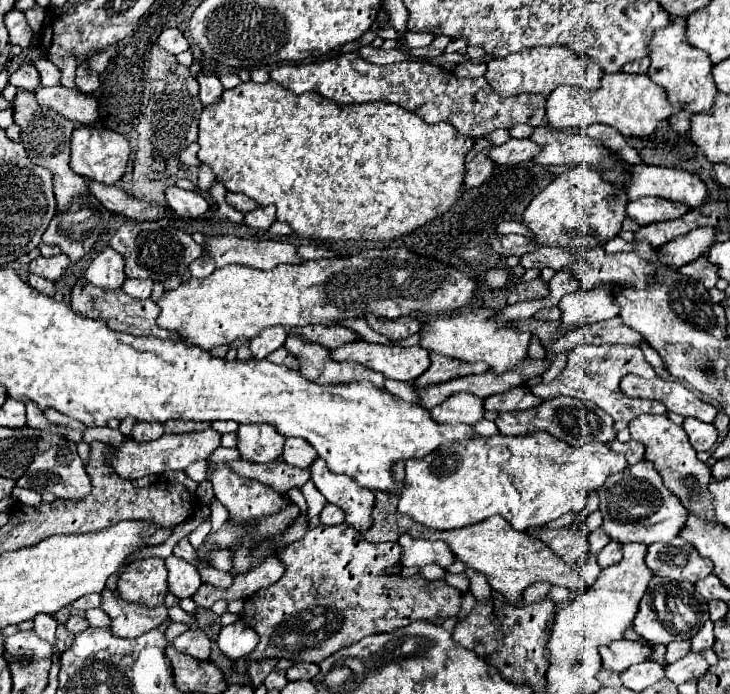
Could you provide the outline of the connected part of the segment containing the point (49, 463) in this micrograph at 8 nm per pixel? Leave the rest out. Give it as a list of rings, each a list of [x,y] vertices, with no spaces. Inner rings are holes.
[[[68,439],[52,445],[48,451],[38,455],[32,461],[30,469],[26,469],[22,479],[16,481],[16,485],[26,487],[26,489],[34,489],[38,493],[50,491],[60,499],[74,499],[74,501],[82,501],[86,495],[90,495],[90,489],[92,489],[92,481],[84,469],[80,455],[76,453],[76,443],[68,441]]]

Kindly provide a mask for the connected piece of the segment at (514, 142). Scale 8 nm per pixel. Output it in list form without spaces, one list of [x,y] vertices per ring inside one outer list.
[[[508,139],[504,145],[492,147],[490,159],[498,165],[518,165],[522,161],[530,161],[540,153],[538,143],[526,139]]]

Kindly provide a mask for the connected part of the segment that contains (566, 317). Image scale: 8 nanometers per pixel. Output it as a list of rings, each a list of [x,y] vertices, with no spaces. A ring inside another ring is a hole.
[[[610,285],[596,287],[592,291],[576,291],[570,295],[564,295],[560,301],[562,309],[562,327],[582,327],[592,325],[598,321],[606,321],[618,315],[618,305],[610,293]]]

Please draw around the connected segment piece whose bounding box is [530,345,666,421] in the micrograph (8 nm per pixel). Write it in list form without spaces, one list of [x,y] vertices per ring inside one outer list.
[[[578,345],[568,353],[568,363],[564,371],[552,381],[552,383],[538,383],[530,387],[530,391],[540,399],[554,399],[558,395],[576,397],[582,401],[592,401],[600,409],[604,409],[614,421],[632,421],[634,417],[642,413],[652,415],[664,415],[666,407],[660,401],[646,401],[646,399],[630,399],[620,391],[620,379],[626,373],[644,373],[646,371],[646,359],[642,357],[636,347],[630,345]]]

